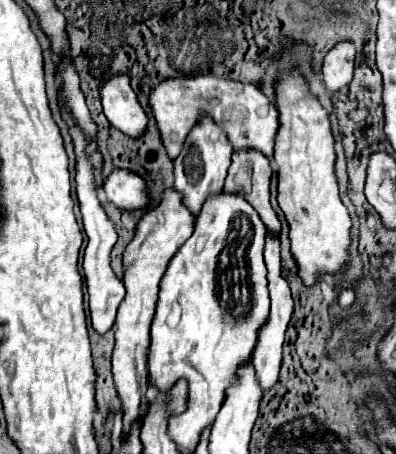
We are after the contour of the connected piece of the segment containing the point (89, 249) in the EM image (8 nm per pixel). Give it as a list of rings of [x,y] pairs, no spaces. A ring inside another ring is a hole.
[[[61,107],[63,111],[63,119],[69,125],[69,133],[73,137],[73,145],[75,145],[75,155],[77,155],[77,199],[81,205],[81,217],[83,217],[83,229],[89,237],[89,243],[85,247],[85,257],[83,257],[83,273],[85,273],[85,281],[87,281],[87,291],[89,291],[89,311],[91,311],[91,323],[93,329],[99,335],[105,335],[113,323],[115,323],[115,315],[117,309],[125,297],[125,287],[123,281],[119,281],[115,277],[115,273],[111,271],[109,265],[109,253],[113,249],[113,245],[117,243],[117,231],[113,227],[113,223],[109,221],[105,209],[99,203],[99,197],[95,193],[95,185],[91,181],[91,167],[87,165],[87,137],[83,137],[83,133],[79,133],[79,127],[75,125],[75,121],[71,121],[71,117],[67,115],[67,111]]]

